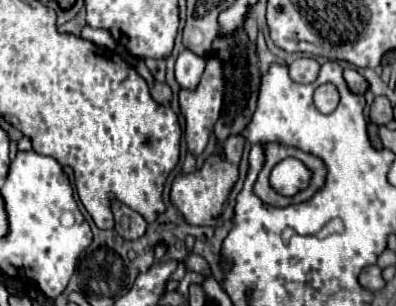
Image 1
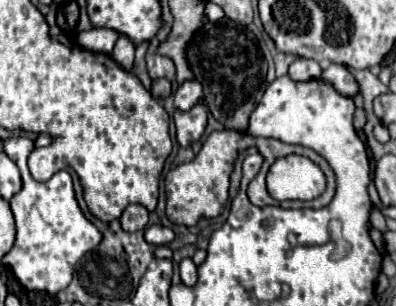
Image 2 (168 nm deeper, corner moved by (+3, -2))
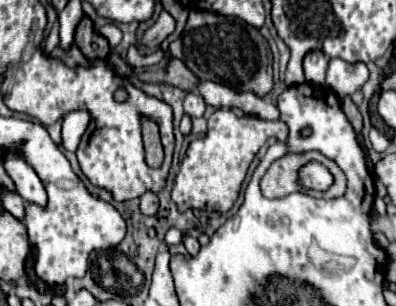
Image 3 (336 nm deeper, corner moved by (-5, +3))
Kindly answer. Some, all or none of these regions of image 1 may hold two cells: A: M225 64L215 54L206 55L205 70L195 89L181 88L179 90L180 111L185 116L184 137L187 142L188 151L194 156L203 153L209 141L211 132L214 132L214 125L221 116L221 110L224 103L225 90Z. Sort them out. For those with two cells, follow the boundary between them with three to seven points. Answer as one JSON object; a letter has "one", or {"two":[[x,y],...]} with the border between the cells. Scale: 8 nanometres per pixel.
{"A":"one"}

